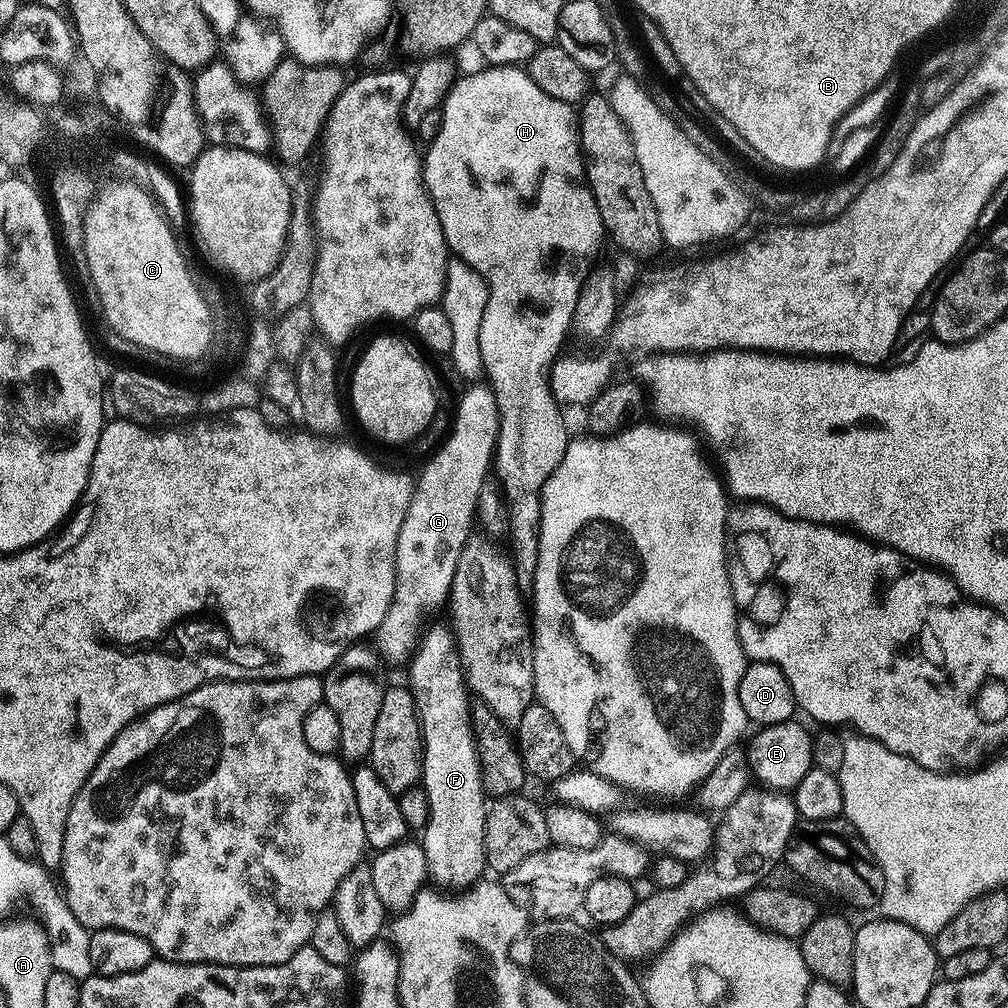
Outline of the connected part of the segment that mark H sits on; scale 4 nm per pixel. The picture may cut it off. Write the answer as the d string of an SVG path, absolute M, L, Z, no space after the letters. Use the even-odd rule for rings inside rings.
M491 66L481 67L481 72L472 72L469 76L461 75L448 92L440 112L440 129L438 134L427 145L423 153L424 161L424 184L428 187L428 193L436 207L438 222L442 222L442 234L448 243L448 251L453 257L469 264L474 270L478 270L480 277L488 284L488 301L486 302L486 314L482 314L482 326L478 329L478 347L482 350L482 366L487 385L492 389L500 415L500 437L496 440L496 454L494 457L494 472L500 477L500 486L503 499L508 507L508 529L507 535L512 535L514 550L512 549L513 561L517 565L517 575L523 585L531 585L536 578L536 567L538 566L538 550L540 549L540 492L544 483L558 470L562 458L568 449L570 433L564 425L562 405L556 400L552 392L552 366L561 355L560 347L564 339L570 336L572 319L574 318L574 306L580 297L580 291L584 285L585 278L597 263L596 255L600 252L604 240L606 244L606 233L604 223L598 214L596 200L592 197L592 191L588 188L588 181L584 174L584 154L580 151L580 121L578 112L573 105L562 102L558 98L550 98L538 82L528 77L523 67L513 66L510 68L494 68Z

